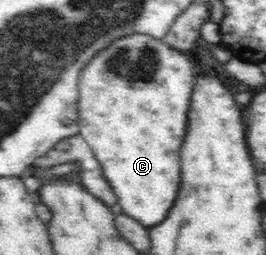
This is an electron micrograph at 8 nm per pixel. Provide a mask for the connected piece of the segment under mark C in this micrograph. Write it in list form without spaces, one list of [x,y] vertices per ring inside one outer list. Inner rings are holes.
[[[137,32],[137,35],[131,33],[121,39],[115,38],[101,59],[85,63],[85,71],[81,71],[77,83],[79,134],[103,165],[105,177],[115,189],[122,211],[148,228],[167,217],[177,197],[181,169],[179,145],[185,133],[185,115],[193,78],[193,63],[187,52],[183,54],[183,51],[169,46],[164,38],[149,39],[149,34]]]

